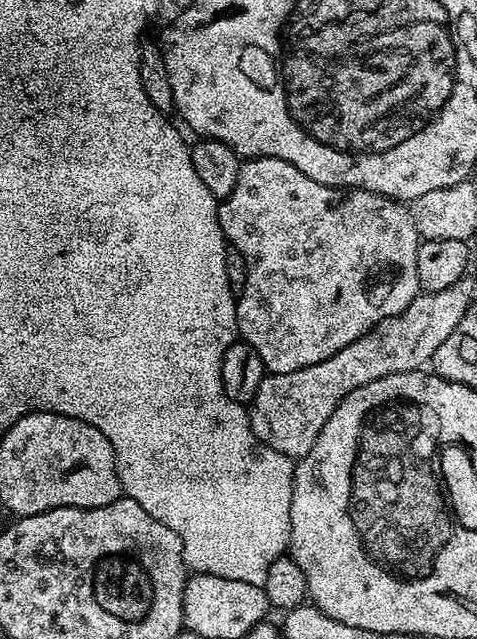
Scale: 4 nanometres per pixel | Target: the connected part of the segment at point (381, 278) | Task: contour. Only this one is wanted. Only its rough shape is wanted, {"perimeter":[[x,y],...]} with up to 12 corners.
{"perimeter":[[246,159],[219,202],[264,371],[421,293],[404,203]]}

